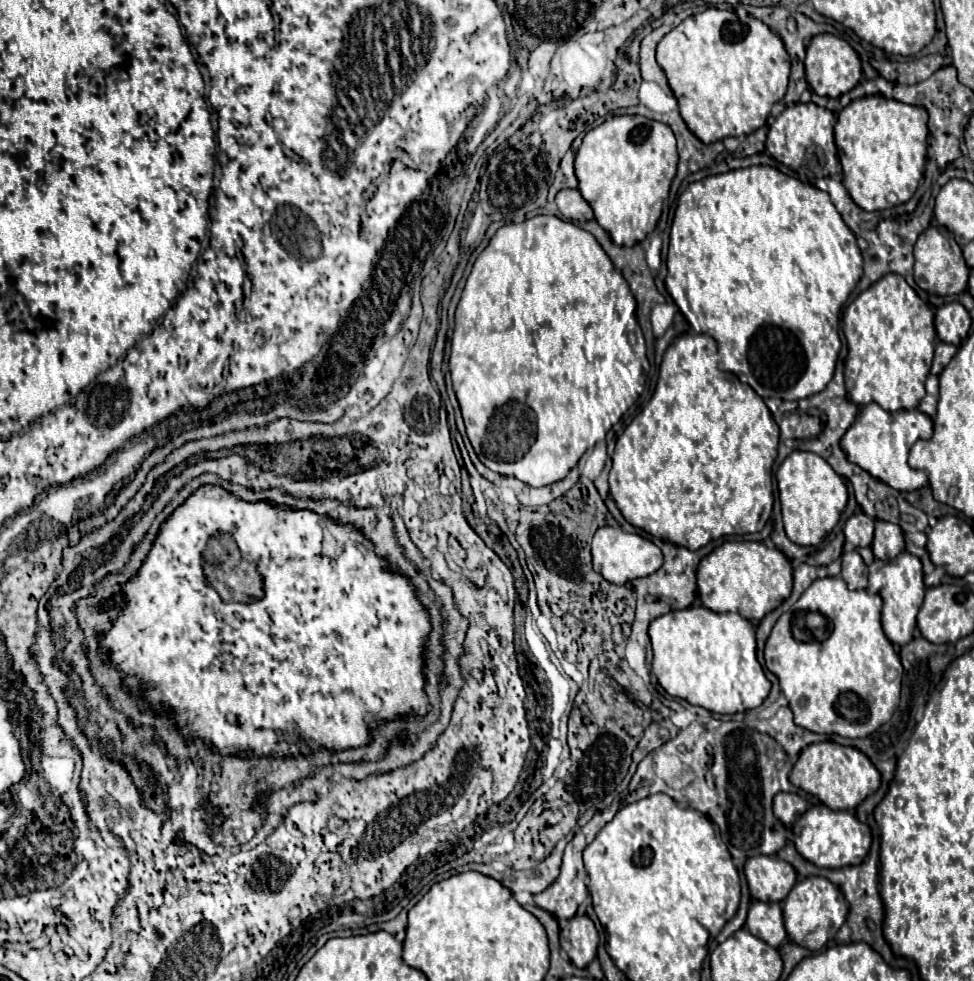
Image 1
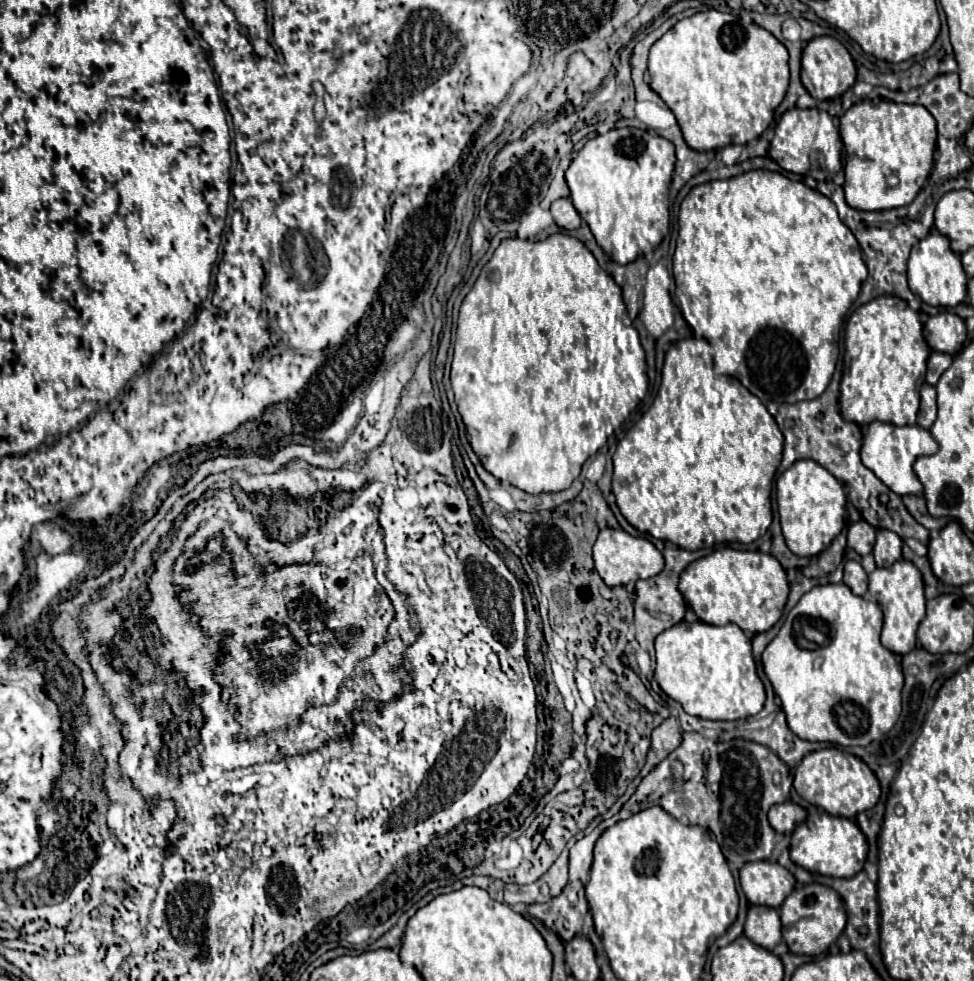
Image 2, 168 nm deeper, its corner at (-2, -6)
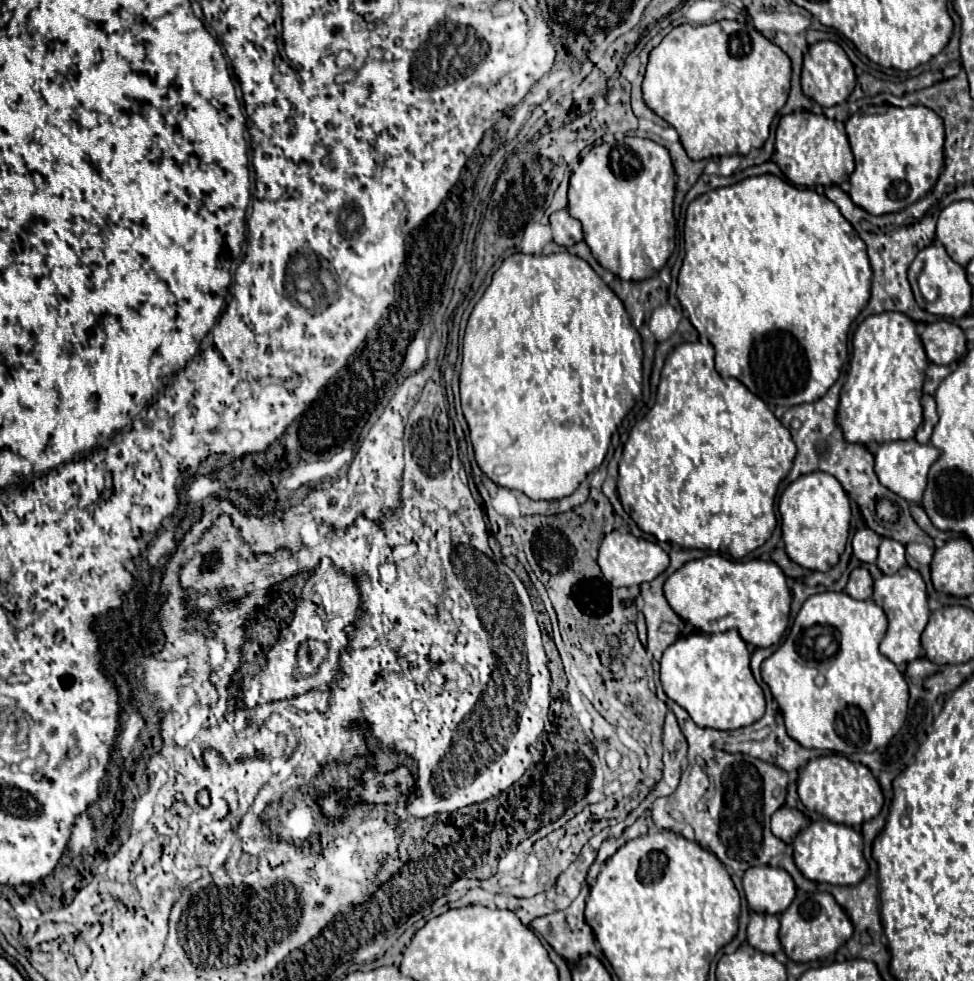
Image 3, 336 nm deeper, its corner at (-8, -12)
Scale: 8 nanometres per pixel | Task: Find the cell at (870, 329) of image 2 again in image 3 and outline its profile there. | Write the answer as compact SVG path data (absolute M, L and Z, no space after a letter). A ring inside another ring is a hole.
M896 311L870 315L854 331L852 347L850 371L838 405L838 423L846 441L868 445L872 441L912 439L922 423L920 399L928 367L914 321Z

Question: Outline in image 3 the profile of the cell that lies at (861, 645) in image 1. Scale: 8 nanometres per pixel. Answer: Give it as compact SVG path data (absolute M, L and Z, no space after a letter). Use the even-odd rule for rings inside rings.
M816 593L806 599L800 613L794 619L794 625L786 637L786 641L764 661L762 665L762 679L770 687L774 699L778 701L778 707L782 711L782 717L786 721L788 735L798 741L800 745L808 749L828 749L842 755L852 755L860 751L876 751L878 747L884 747L904 725L906 709L908 709L908 683L904 681L904 675L898 671L898 667L880 655L878 645L888 629L888 619L884 611L872 601L856 601L848 593ZM814 625L830 625L838 631L840 645L836 645L836 651L830 651L832 655L824 659L808 659L798 651L798 639L802 631ZM816 675L824 675L826 683L818 687L814 683Z

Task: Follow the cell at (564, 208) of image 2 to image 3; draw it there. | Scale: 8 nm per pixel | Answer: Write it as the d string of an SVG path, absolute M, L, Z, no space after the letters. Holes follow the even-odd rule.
M566 209L552 213L550 215L550 225L552 225L552 231L554 231L554 241L558 245L570 247L584 237L580 221L576 221Z

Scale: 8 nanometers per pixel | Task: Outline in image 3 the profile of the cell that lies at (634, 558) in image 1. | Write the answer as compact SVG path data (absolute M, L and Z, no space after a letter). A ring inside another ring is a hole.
M613 530L610 535L604 537L604 541L599 547L598 565L610 585L632 587L632 585L640 585L644 581L652 581L660 573L664 573L664 569L668 567L668 555L654 541L634 537L634 535L630 535L630 532L622 533L619 530Z

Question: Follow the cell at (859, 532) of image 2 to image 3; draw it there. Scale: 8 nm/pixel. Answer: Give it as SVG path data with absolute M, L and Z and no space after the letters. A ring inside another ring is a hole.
M872 529L856 531L851 540L853 556L858 557L864 563L874 563L878 557L880 541L882 541L882 537Z

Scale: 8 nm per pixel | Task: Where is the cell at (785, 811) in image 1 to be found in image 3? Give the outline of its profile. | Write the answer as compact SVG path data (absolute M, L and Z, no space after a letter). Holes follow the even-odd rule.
M780 807L774 815L772 815L772 833L782 839L784 843L792 843L794 837L804 831L808 827L808 819L804 817L802 811L798 809L788 809L788 807Z

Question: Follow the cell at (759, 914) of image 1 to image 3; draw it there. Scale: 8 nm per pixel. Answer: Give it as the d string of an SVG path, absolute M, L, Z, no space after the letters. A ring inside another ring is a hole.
M752 913L752 919L748 923L748 943L754 949L760 949L762 953L772 955L782 949L778 929L780 929L780 921L776 915Z

